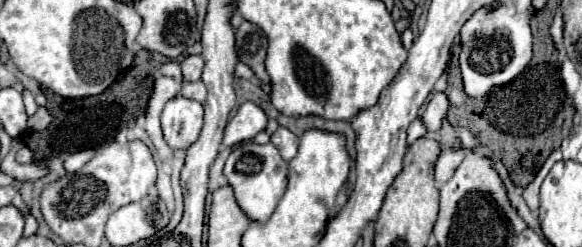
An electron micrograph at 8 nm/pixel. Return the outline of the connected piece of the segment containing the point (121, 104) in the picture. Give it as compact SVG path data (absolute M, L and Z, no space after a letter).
M143 49L135 55L135 63L123 75L123 79L113 83L105 93L101 93L97 97L63 99L59 95L53 95L47 89L43 89L43 93L47 97L47 109L49 109L53 121L43 131L29 131L29 133L21 135L23 143L33 151L33 161L57 157L65 151L73 153L73 151L83 151L83 149L95 149L95 147L101 147L101 145L113 141L121 127L125 127L131 119L137 119L139 115L143 115L147 111L147 103L153 93L153 73L155 73L153 57L149 51Z

